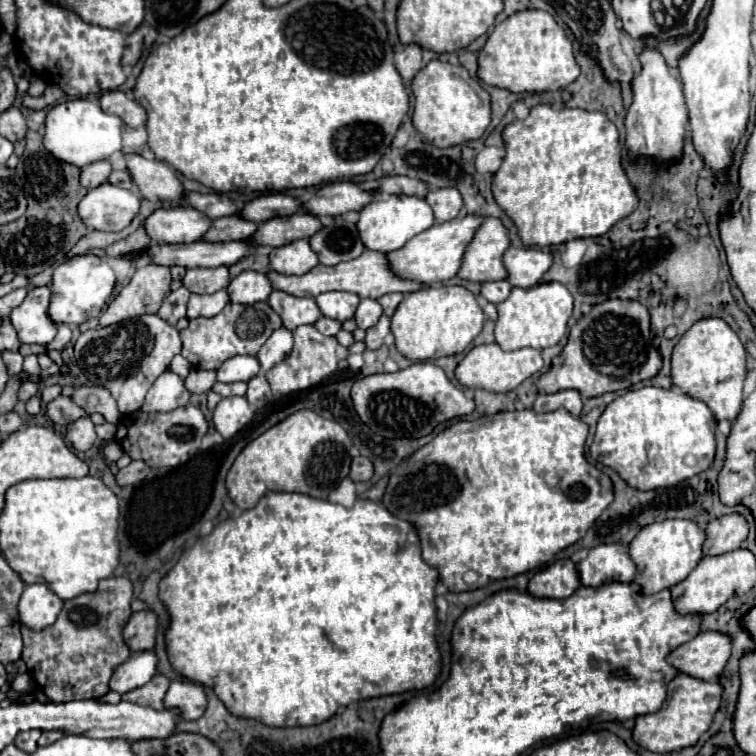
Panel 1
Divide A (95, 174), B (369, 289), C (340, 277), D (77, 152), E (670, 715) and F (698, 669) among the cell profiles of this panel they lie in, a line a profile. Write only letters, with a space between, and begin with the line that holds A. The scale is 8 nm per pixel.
A
B C
D
E
F

